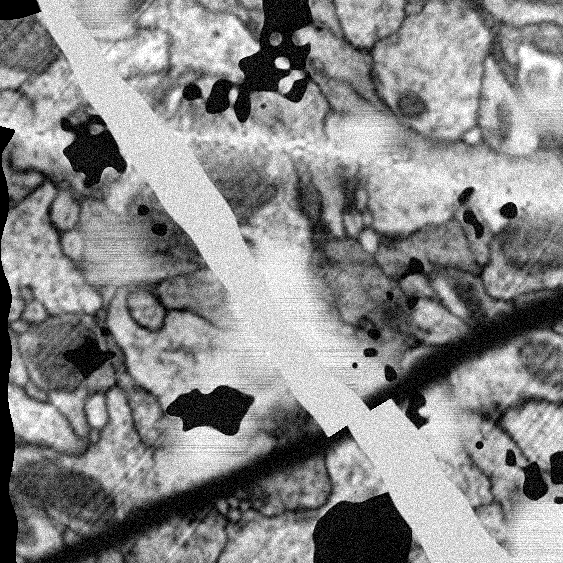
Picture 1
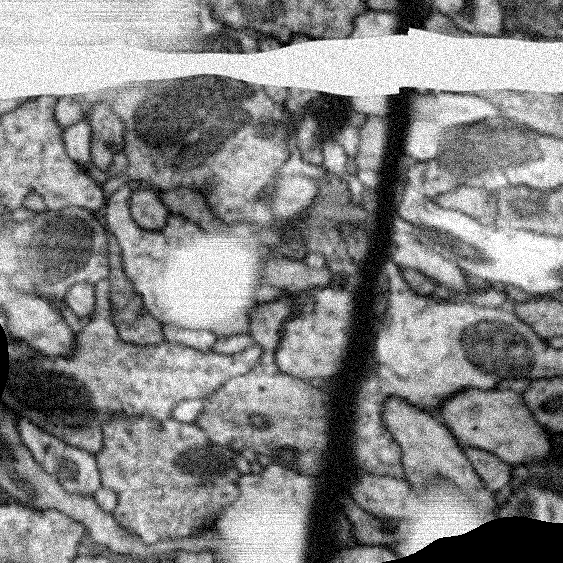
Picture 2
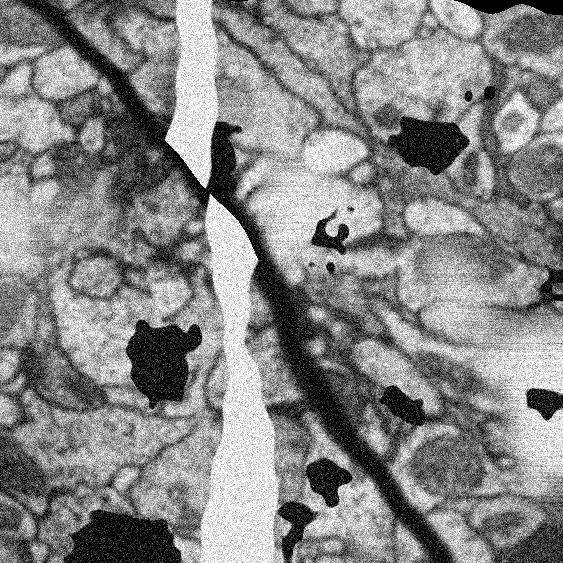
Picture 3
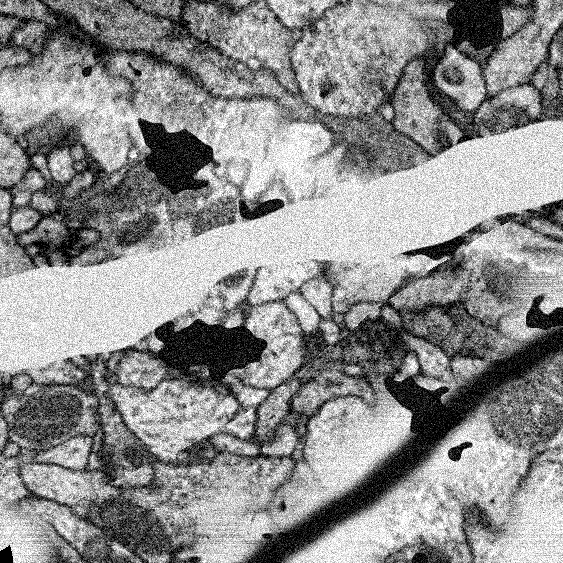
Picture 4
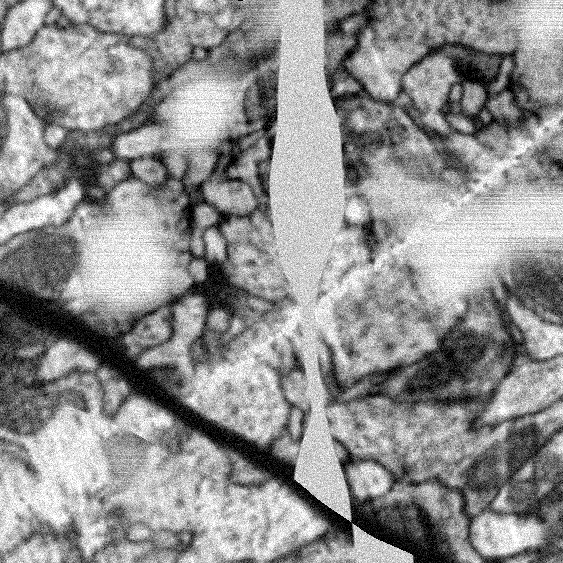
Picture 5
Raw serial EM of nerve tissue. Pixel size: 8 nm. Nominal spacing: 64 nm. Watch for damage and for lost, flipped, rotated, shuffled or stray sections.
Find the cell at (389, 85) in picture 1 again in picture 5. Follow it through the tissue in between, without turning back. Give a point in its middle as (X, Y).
(73, 77)

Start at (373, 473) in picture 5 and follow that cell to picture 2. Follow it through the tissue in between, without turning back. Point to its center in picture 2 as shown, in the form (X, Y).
(187, 413)

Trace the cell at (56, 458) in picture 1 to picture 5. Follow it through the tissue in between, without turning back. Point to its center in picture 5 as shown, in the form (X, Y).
(420, 442)

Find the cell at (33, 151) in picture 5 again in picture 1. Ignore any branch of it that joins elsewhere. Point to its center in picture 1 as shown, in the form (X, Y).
(505, 122)

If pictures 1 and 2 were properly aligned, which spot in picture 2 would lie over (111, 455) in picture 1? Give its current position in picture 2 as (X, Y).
(87, 350)

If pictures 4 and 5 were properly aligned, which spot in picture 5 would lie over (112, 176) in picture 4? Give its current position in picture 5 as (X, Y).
(424, 113)

